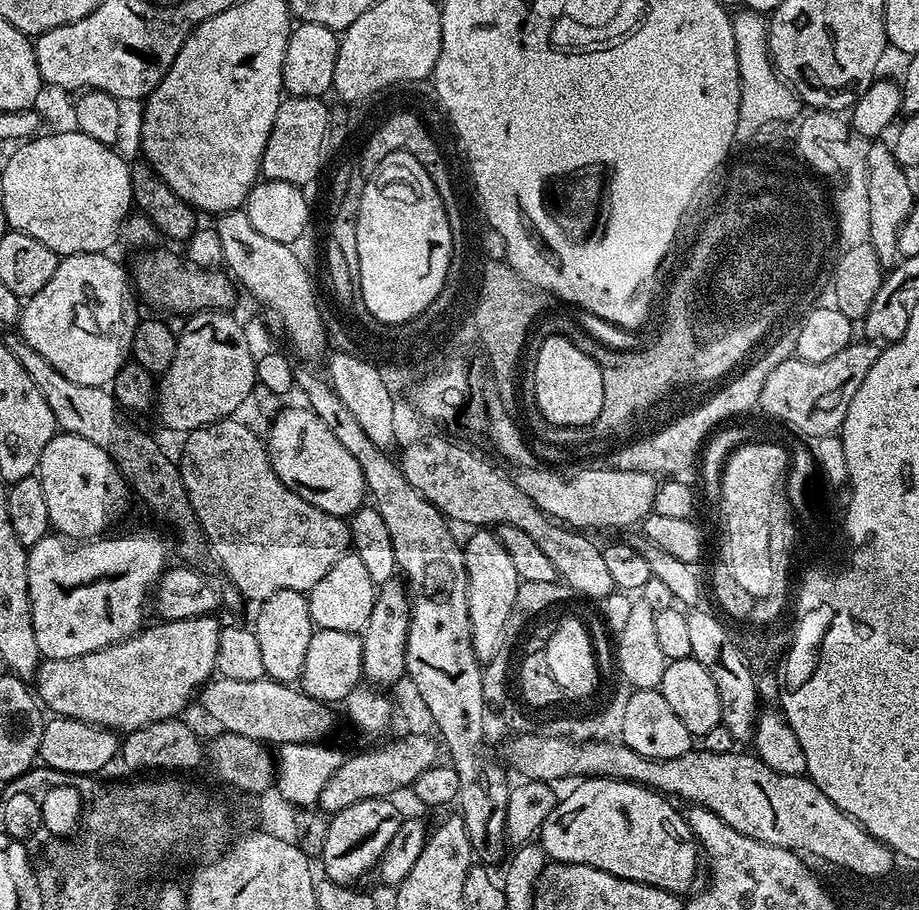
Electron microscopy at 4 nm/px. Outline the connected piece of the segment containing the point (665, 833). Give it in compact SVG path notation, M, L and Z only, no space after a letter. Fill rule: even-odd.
M584 778L577 784L538 831L538 843L549 861L585 864L663 892L693 891L696 871L700 864L702 868L702 849L687 823L676 824L659 791L615 778Z

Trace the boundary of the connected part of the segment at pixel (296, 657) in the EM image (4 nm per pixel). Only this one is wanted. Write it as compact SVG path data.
M280 590L278 594L263 600L259 608L254 631L258 638L258 646L262 649L262 666L267 679L291 685L300 679L306 662L306 646L310 646L310 638L314 631L308 597L303 592Z

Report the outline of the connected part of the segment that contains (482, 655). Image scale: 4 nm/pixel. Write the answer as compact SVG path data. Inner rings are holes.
M476 530L468 541L463 541L464 561L468 571L468 605L470 606L470 626L472 627L472 645L476 658L487 662L498 654L503 644L503 631L506 618L510 615L515 594L521 583L514 562L506 552L499 535L492 530Z

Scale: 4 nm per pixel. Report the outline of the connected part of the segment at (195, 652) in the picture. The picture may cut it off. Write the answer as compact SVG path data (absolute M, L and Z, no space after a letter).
M210 615L156 622L153 628L145 627L136 635L118 644L109 644L97 652L82 654L78 658L41 659L34 673L35 695L39 703L57 717L81 720L87 724L115 730L120 734L133 732L135 728L159 720L179 717L180 711L188 704L187 700L192 690L194 692L207 684L216 672L218 638L222 627L221 621L218 622L216 619L215 615Z

